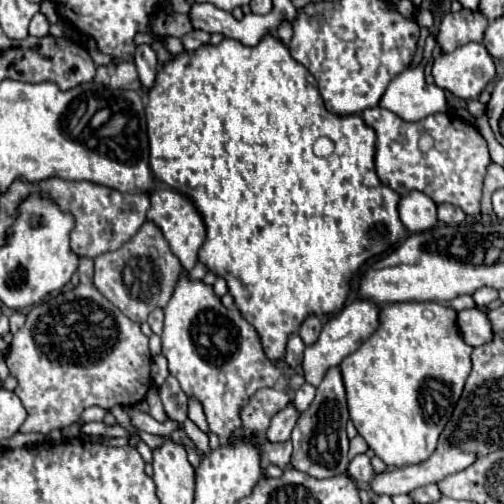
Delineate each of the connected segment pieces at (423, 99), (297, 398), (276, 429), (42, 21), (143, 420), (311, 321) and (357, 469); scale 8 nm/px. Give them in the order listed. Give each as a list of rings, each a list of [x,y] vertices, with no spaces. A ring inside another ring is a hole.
[[[428,36],[425,41],[421,66],[417,66],[417,68],[413,68],[413,70],[405,70],[405,72],[401,72],[397,78],[391,80],[391,84],[387,86],[383,98],[379,100],[379,106],[381,106],[381,108],[391,110],[393,114],[397,114],[399,118],[403,118],[403,120],[407,120],[407,122],[423,120],[423,118],[429,116],[429,114],[445,112],[445,110],[447,110],[447,98],[445,98],[445,92],[443,92],[441,88],[437,88],[435,84],[427,84],[427,82],[425,82],[425,74],[423,74],[425,64],[432,60],[432,53],[435,46],[435,38],[433,36]]]
[[[303,384],[303,386],[295,392],[295,396],[293,396],[293,406],[295,406],[299,412],[305,412],[305,410],[311,406],[313,398],[315,398],[315,388],[313,388],[311,384]]]
[[[287,406],[285,410],[273,416],[271,426],[267,430],[267,438],[271,438],[271,442],[287,442],[291,438],[291,430],[295,428],[297,418],[299,412],[293,406]]]
[[[37,12],[33,16],[33,20],[29,24],[29,34],[35,36],[35,38],[43,38],[43,36],[49,34],[49,22],[47,22],[47,18],[41,12]]]
[[[129,408],[129,414],[131,414],[131,422],[133,422],[139,430],[149,432],[149,434],[169,434],[169,432],[173,432],[173,430],[179,428],[173,420],[167,420],[165,424],[161,424],[161,422],[157,422],[153,416],[143,414],[143,412],[139,412],[137,408]]]
[[[309,316],[303,324],[301,324],[301,330],[299,330],[299,336],[301,340],[305,342],[305,346],[311,346],[311,342],[315,342],[315,338],[319,338],[319,330],[323,328],[321,324],[321,318],[317,316]]]
[[[357,454],[349,464],[349,476],[359,484],[367,484],[373,478],[373,468],[371,468],[369,456]]]

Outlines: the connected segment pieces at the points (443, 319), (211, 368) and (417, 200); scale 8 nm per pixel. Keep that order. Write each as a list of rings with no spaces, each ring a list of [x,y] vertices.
[[[397,302],[381,308],[381,324],[357,352],[341,362],[341,374],[347,390],[349,416],[367,446],[389,468],[403,468],[425,462],[435,446],[441,430],[451,418],[463,384],[471,372],[471,346],[467,346],[455,326],[455,310],[435,302]]]
[[[183,274],[165,306],[165,328],[161,334],[163,356],[169,362],[169,374],[181,384],[181,390],[201,402],[213,434],[227,442],[231,430],[241,430],[241,410],[261,388],[271,388],[283,374],[285,362],[269,362],[253,326],[237,312],[227,310],[213,294],[211,286],[191,282]]]
[[[409,192],[399,202],[401,222],[409,232],[423,232],[437,226],[437,204],[423,192]]]

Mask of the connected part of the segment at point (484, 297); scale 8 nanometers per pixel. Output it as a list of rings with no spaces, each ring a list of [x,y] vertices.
[[[479,288],[475,294],[473,294],[473,300],[475,300],[475,304],[479,306],[479,308],[483,308],[483,306],[487,306],[489,302],[493,302],[493,300],[497,300],[497,290],[495,288]]]

